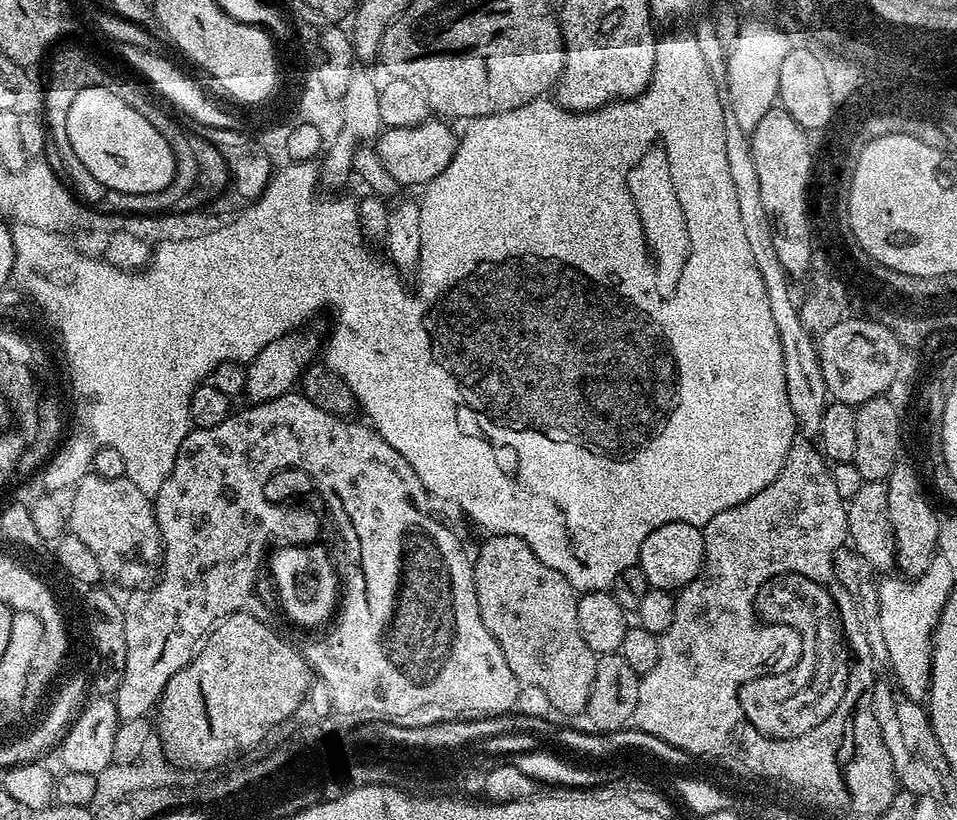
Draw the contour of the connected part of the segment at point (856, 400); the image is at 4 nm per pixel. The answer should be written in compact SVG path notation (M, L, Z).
M860 320L840 324L824 340L822 378L829 397L837 404L859 406L888 392L899 370L899 360L894 358L894 342L876 324L863 324Z

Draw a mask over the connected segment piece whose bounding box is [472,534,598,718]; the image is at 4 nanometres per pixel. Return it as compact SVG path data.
M492 534L488 541L474 552L472 573L478 594L478 608L486 630L498 642L506 658L506 666L515 674L521 684L539 686L548 697L550 706L557 713L575 718L590 698L590 686L594 686L594 670L598 653L586 646L586 638L578 630L578 593L576 589L558 574L522 538Z

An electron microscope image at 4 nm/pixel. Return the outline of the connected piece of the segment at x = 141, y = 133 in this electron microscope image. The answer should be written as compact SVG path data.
M104 84L80 88L74 96L66 114L66 138L78 162L110 191L154 194L169 187L175 177L174 152L166 139L130 102L122 102Z

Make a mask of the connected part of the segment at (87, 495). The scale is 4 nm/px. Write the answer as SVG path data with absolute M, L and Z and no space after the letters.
M95 474L82 477L74 486L72 494L72 505L67 505L66 508L67 527L71 535L86 542L90 554L98 558L101 577L105 581L113 580L114 583L121 584L124 590L140 590L151 585L162 567L164 544L160 540L156 510L150 497L142 494L142 490L138 490L138 486L134 486L134 482L130 482L127 476L102 478Z

